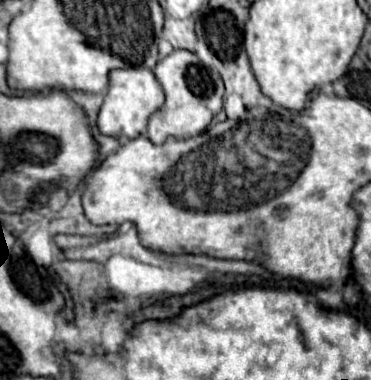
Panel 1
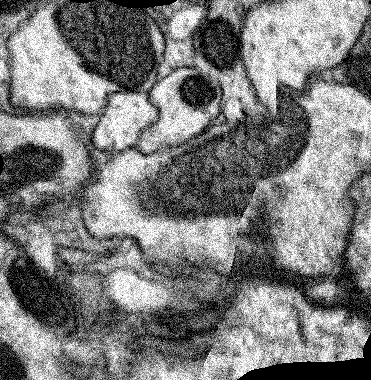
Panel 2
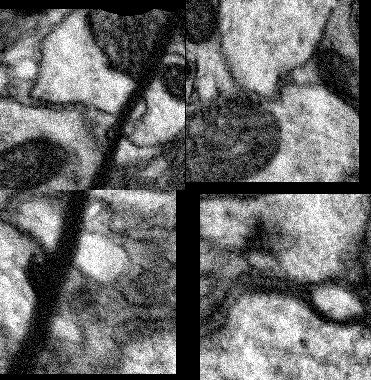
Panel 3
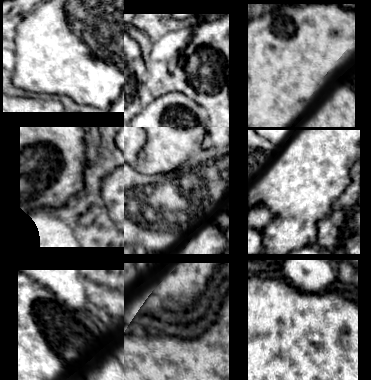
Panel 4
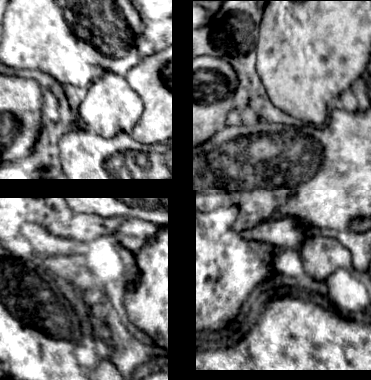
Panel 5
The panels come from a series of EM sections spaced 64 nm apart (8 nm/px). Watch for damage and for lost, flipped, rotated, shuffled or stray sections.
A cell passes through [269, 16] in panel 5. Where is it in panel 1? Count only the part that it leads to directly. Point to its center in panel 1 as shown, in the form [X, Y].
[303, 37]

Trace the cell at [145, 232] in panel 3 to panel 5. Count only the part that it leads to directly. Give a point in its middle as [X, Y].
[134, 233]

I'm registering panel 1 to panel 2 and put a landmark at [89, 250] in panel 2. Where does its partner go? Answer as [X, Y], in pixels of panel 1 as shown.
[86, 236]

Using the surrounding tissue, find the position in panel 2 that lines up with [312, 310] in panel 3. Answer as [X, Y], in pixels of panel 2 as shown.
[305, 300]

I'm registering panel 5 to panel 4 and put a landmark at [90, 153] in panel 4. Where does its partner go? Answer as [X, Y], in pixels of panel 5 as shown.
[56, 118]

